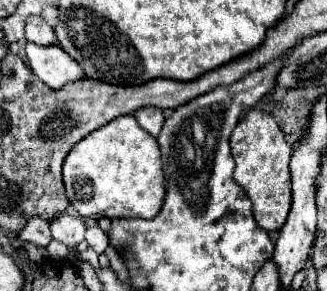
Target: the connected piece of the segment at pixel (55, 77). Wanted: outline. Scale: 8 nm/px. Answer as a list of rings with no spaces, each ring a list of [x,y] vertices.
[[[27,43],[25,51],[33,73],[51,89],[61,89],[65,83],[85,77],[83,69],[65,51],[61,51],[59,45],[41,47]]]

